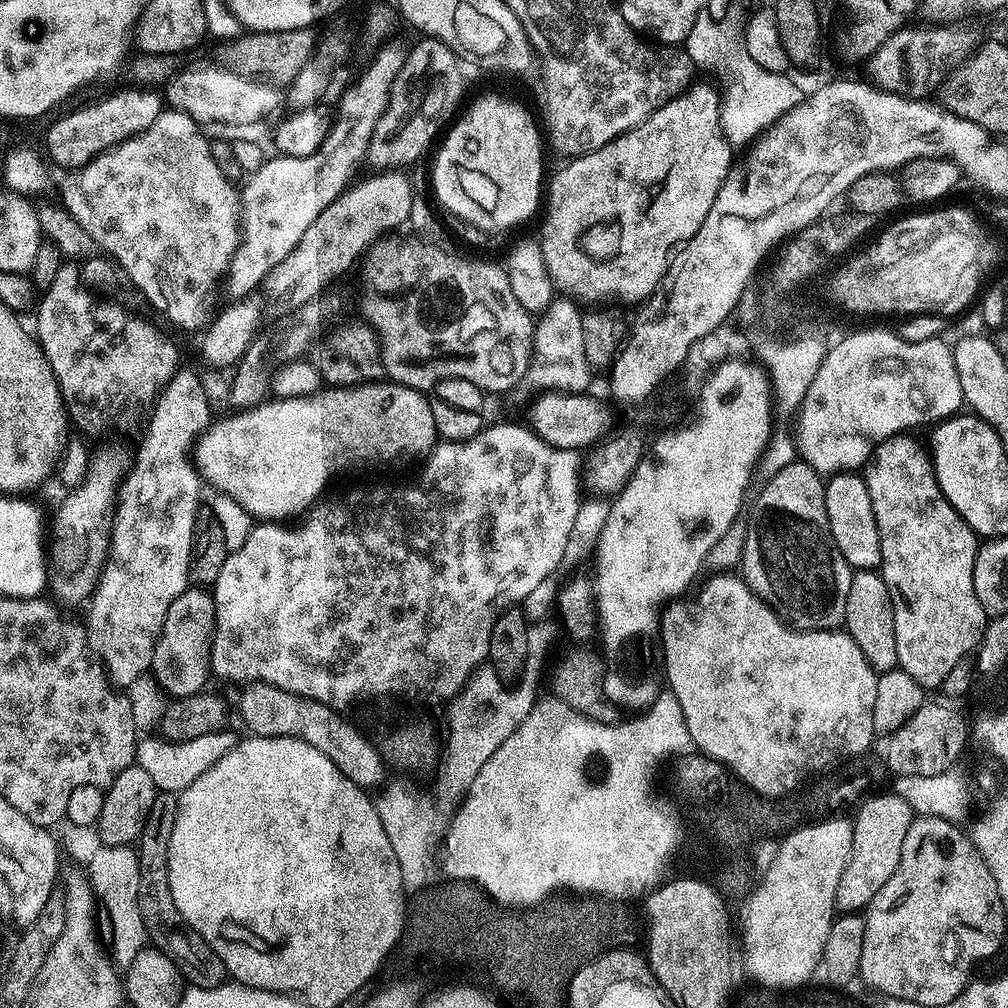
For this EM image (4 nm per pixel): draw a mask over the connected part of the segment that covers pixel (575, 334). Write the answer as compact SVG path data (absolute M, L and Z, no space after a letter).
M571 298L553 299L548 311L535 321L532 334L532 358L528 361L526 384L538 390L555 390L558 392L574 392L584 394L589 391L588 375L590 369L586 362L586 348L584 346L584 316L579 312L577 301Z

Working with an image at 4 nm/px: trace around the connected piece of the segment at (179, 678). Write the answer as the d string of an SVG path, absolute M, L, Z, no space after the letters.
M190 586L170 606L166 614L166 622L156 640L156 649L152 655L151 675L164 687L164 691L172 698L193 696L195 692L205 691L204 684L212 672L212 640L216 634L216 599L211 591L204 586Z

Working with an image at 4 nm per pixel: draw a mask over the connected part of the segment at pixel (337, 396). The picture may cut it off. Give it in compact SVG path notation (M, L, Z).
M369 382L358 384L351 388L325 387L319 392L311 392L308 396L298 398L269 399L267 402L256 405L255 408L245 408L235 413L237 416L225 415L209 424L208 429L200 435L194 445L194 463L200 479L205 485L214 488L217 493L229 495L248 511L249 515L260 522L288 522L291 516L299 517L307 513L321 499L324 487L335 478L336 472L344 472L347 468L356 468L359 464L376 464L379 460L396 460L399 456L420 456L432 451L438 443L434 414L430 414L428 396L416 388L408 388L404 384L395 382Z

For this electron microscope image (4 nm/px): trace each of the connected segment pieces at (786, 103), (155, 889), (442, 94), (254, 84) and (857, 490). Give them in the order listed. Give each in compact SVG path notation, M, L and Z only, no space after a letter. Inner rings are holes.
M702 10L698 18L694 18L686 51L697 69L704 71L705 68L720 79L720 129L724 131L724 137L733 146L748 146L791 108L803 102L806 92L791 80L791 75L762 70L762 66L750 58L744 45L741 21L735 19L715 20L707 10Z
M157 791L154 806L146 818L146 826L138 841L141 886L138 888L138 909L145 923L147 939L164 952L180 968L185 981L194 988L220 988L229 979L226 966L214 950L178 914L168 885L168 843L174 834L178 814L178 796L174 792Z
M420 38L412 49L407 49L402 70L398 70L398 78L394 78L394 86L388 95L386 110L382 118L378 118L378 126L370 138L366 160L369 165L373 164L375 167L373 169L407 169L407 164L414 163L428 147L431 149L437 143L438 137L445 131L446 125L457 115L461 107L460 99L464 96L464 76L460 73L459 63L461 64L461 61L456 53L451 48L447 48L441 40Z
M219 66L212 68L192 68L182 70L177 73L171 83L166 86L166 104L169 109L184 112L190 118L194 118L197 124L207 126L207 124L256 124L259 120L264 120L279 104L282 104L281 89L272 84L263 84L257 80L247 80L230 70Z
M837 472L825 483L826 518L830 518L830 534L853 570L876 570L881 567L882 542L878 538L878 522L874 506L870 506L867 479L856 472Z

